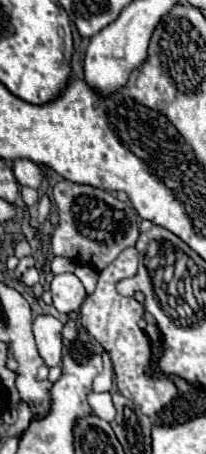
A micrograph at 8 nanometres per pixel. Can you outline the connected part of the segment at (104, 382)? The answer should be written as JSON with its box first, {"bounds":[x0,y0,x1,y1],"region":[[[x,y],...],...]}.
{"bounds":[97,353,113,393],"region":[[[103,353],[105,357],[105,369],[101,371],[101,375],[97,377],[97,393],[105,393],[113,387],[113,371],[111,371],[111,361],[107,357],[107,353]]]}

